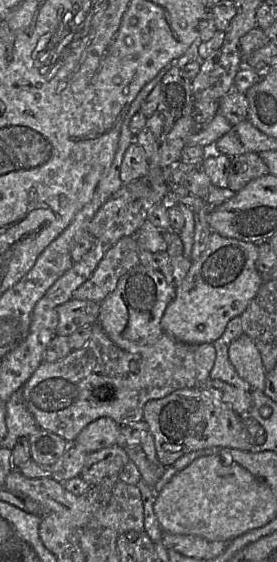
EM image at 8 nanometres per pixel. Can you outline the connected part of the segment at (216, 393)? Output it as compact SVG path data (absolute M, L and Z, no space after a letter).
M208 377L197 388L209 392L213 397L228 405L238 415L246 415L252 406L250 391L237 388L221 380Z

